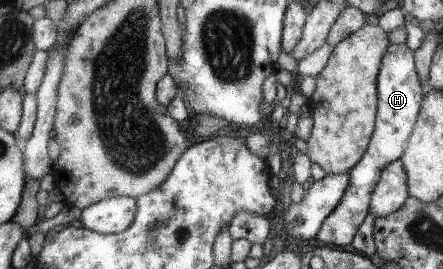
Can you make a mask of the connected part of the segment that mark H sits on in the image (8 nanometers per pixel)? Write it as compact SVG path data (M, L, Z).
M390 43L382 56L378 76L376 77L376 116L374 117L374 130L366 145L362 158L349 170L348 188L344 190L340 202L334 210L322 221L316 240L328 244L329 247L346 246L354 238L356 228L366 218L373 198L374 187L380 182L382 171L386 164L399 159L405 152L406 143L416 126L422 90L416 78L416 71L412 62L412 50L405 44Z

